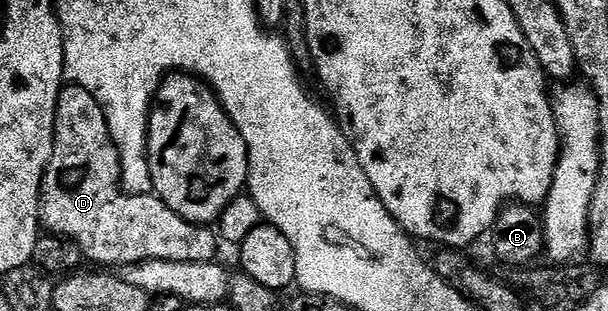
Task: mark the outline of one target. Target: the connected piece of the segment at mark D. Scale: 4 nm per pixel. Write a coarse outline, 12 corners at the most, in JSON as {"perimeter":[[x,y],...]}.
{"perimeter":[[65,85],[45,231],[90,263],[211,262],[207,225],[126,194],[106,116]]}

